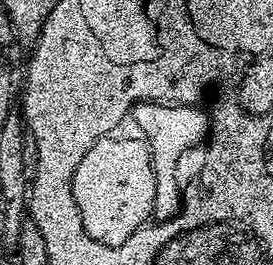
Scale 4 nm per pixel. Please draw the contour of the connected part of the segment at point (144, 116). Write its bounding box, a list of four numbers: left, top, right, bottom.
[132,102,210,220]

